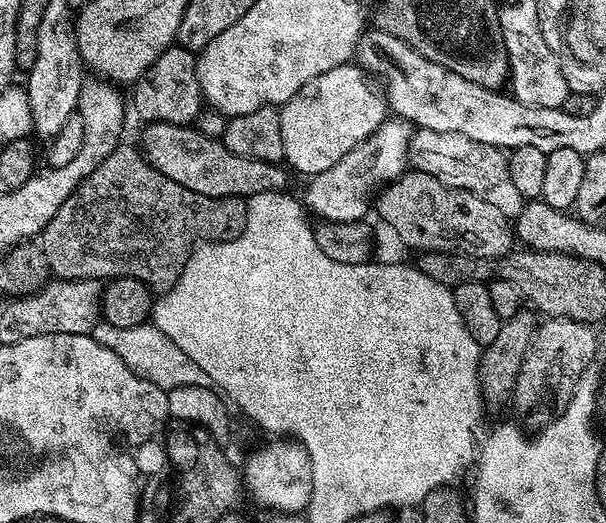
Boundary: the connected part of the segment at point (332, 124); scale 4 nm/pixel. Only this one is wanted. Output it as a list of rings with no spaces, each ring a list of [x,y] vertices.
[[[353,64],[324,71],[305,83],[279,112],[280,138],[288,167],[314,176],[333,167],[347,152],[375,133],[389,112],[384,89],[366,84],[364,71]]]

